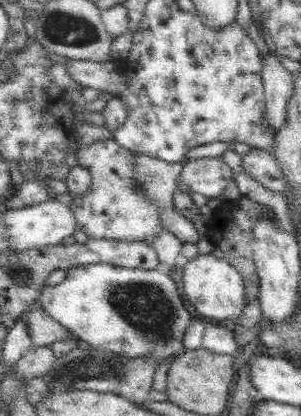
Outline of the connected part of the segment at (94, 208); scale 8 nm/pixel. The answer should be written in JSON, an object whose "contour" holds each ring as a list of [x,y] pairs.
{"contour":[[[113,137],[106,140],[96,140],[88,146],[82,146],[75,158],[80,166],[90,170],[90,178],[92,178],[90,191],[70,205],[70,209],[74,212],[74,218],[76,218],[76,229],[83,231],[90,239],[144,240],[152,245],[153,237],[165,227],[163,227],[158,215],[156,205],[143,191],[139,191],[133,185],[133,175],[131,175],[133,153],[124,149]]]}

